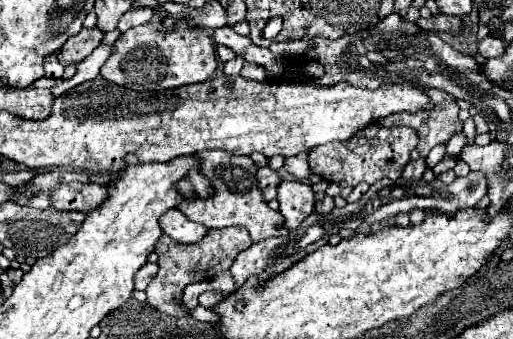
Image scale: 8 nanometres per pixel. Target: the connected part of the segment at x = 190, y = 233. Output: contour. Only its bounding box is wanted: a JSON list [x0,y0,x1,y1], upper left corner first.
[160,209,208,243]

